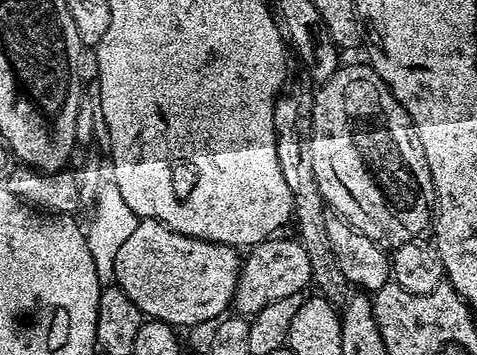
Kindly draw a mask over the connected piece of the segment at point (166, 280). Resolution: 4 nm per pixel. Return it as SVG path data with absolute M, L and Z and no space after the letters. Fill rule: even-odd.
M140 219L137 230L133 230L132 236L121 245L117 253L115 284L125 290L129 298L133 298L133 306L142 308L144 317L172 326L192 326L220 318L232 307L240 267L241 256L234 248L224 244L210 244L207 240L195 240L192 236L174 232L160 220Z

